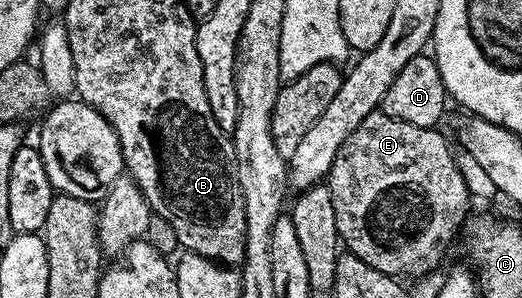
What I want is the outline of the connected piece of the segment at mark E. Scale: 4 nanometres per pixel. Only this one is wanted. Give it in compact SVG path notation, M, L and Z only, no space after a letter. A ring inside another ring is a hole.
M375 112L347 136L329 169L327 185L331 204L335 204L337 237L344 249L371 264L371 268L398 280L421 278L440 264L471 203L467 184L456 167L454 147L449 147L450 139L439 131Z

